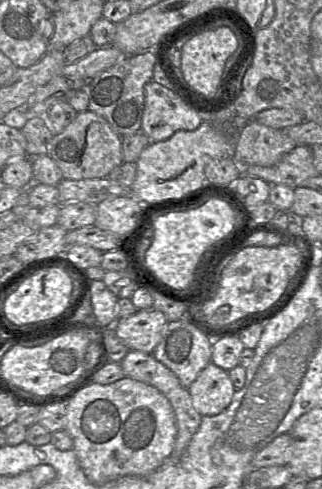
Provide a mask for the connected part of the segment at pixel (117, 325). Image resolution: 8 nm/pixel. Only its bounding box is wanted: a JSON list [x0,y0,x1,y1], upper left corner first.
[112,309,167,353]

